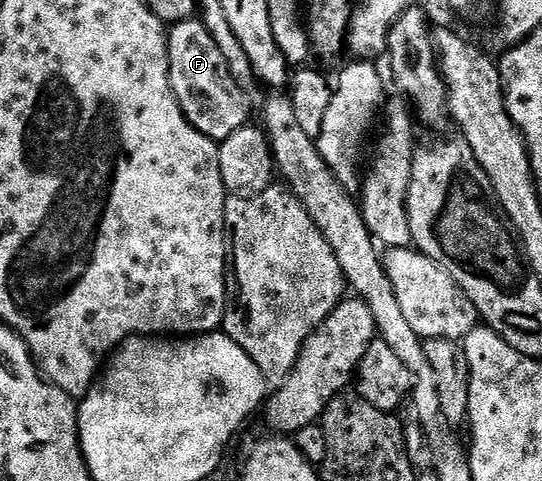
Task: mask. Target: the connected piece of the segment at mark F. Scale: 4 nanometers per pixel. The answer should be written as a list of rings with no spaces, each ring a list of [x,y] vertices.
[[[193,18],[178,22],[167,29],[170,54],[170,86],[186,114],[186,118],[202,134],[217,142],[230,138],[234,130],[249,123],[248,95],[234,82],[234,74],[222,58],[222,50],[210,38],[203,19]]]

